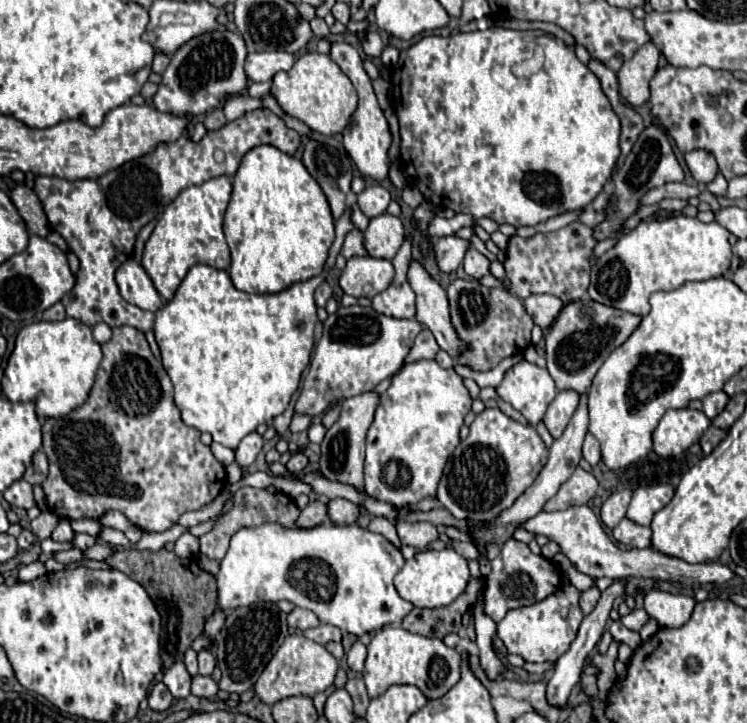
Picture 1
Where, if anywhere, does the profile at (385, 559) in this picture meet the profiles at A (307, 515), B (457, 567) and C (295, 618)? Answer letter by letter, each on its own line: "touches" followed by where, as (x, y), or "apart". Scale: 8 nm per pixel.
A: touches (311, 527)
B: touches (397, 590)
C: touches (311, 611)

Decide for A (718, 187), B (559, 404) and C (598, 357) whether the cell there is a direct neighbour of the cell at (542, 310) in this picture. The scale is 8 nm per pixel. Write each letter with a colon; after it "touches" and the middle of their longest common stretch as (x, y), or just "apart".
A: apart
B: apart
C: touches (555, 318)

